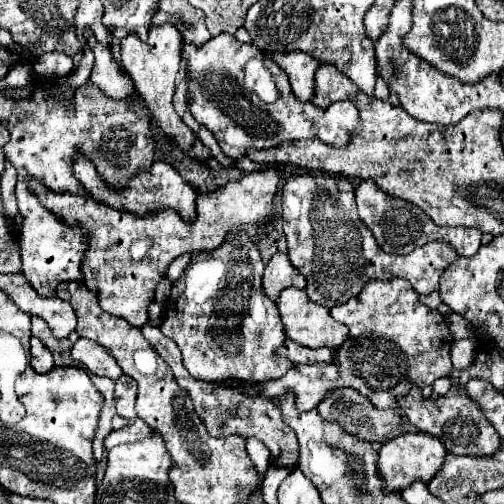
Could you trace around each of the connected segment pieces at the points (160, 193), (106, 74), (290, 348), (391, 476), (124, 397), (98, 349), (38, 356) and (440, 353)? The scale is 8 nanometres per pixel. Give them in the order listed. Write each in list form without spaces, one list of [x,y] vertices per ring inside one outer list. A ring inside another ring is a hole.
[[[77,157],[75,161],[75,177],[83,183],[83,187],[93,195],[93,199],[99,199],[103,203],[107,203],[109,207],[117,207],[117,209],[125,209],[125,211],[133,211],[137,215],[147,215],[147,213],[153,213],[153,211],[163,211],[163,209],[173,209],[177,211],[183,219],[187,221],[193,221],[197,211],[195,211],[195,199],[199,195],[199,191],[187,183],[179,171],[165,163],[165,161],[155,161],[153,167],[151,167],[151,173],[139,173],[135,175],[127,185],[125,185],[125,191],[121,193],[115,193],[113,189],[107,187],[107,183],[103,183],[93,167],[91,161],[83,159],[83,157]]]
[[[103,47],[103,55],[101,57],[97,55],[97,61],[101,61],[101,63],[97,63],[97,67],[93,67],[95,71],[91,73],[91,81],[99,89],[103,89],[105,95],[109,95],[113,99],[131,97],[135,91],[133,81],[127,75],[123,75],[121,67],[113,61],[109,47]]]
[[[285,341],[279,349],[277,349],[277,355],[293,361],[293,363],[317,363],[315,359],[315,351],[307,349],[307,347],[301,347],[301,345],[295,345],[293,341]]]
[[[403,433],[399,437],[389,439],[387,443],[381,445],[379,449],[379,459],[377,459],[377,471],[379,471],[379,479],[383,485],[383,493],[399,493],[401,489],[409,487],[415,481],[425,481],[429,483],[429,479],[433,479],[433,475],[437,475],[437,471],[443,465],[447,449],[443,447],[443,443],[439,439],[433,439],[425,433]]]
[[[121,375],[121,379],[117,379],[115,385],[115,403],[117,403],[117,415],[125,417],[125,419],[133,419],[135,417],[135,395],[137,395],[137,383],[135,379]]]
[[[79,339],[73,345],[71,355],[75,361],[85,365],[87,371],[91,371],[95,375],[105,375],[105,377],[117,379],[123,373],[121,367],[117,365],[117,361],[99,343],[95,343],[91,339]]]
[[[31,337],[31,365],[37,373],[47,373],[55,365],[51,351],[37,337]]]
[[[371,279],[363,291],[349,299],[345,305],[331,309],[335,321],[349,327],[349,339],[337,349],[345,353],[345,363],[317,363],[317,365],[295,365],[283,377],[265,383],[249,381],[221,381],[223,387],[245,387],[249,395],[261,395],[277,401],[281,395],[293,393],[299,411],[313,409],[329,389],[353,387],[367,395],[377,409],[393,409],[401,413],[395,397],[405,395],[413,385],[433,385],[435,379],[447,377],[451,371],[451,333],[447,319],[437,311],[429,309],[419,301],[419,293],[411,289],[405,279],[377,281]]]

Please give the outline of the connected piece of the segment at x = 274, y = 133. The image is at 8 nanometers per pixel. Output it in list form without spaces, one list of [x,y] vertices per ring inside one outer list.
[[[221,33],[211,37],[203,47],[195,47],[193,43],[181,43],[183,55],[189,59],[187,73],[191,75],[191,113],[197,117],[201,125],[205,125],[217,139],[225,157],[241,159],[247,155],[249,149],[273,149],[279,147],[283,141],[299,141],[299,139],[321,139],[331,147],[347,147],[353,141],[359,111],[349,101],[331,103],[327,109],[321,109],[313,103],[301,103],[295,99],[289,79],[285,71],[273,63],[271,55],[253,47],[251,43],[239,43],[233,35]]]

